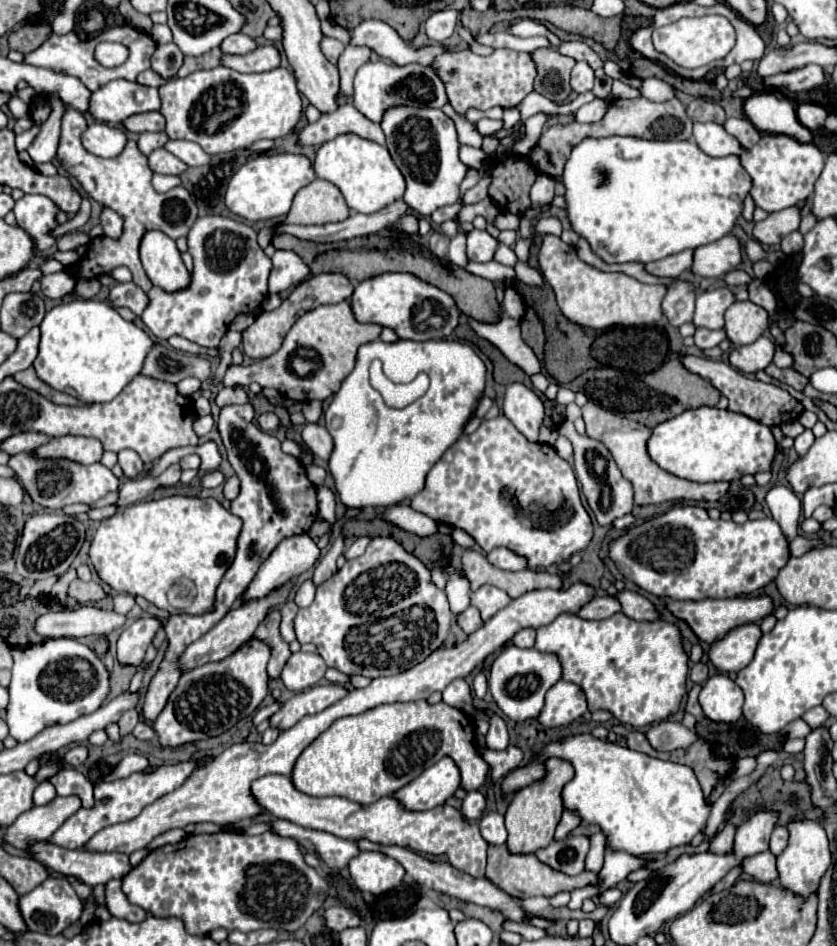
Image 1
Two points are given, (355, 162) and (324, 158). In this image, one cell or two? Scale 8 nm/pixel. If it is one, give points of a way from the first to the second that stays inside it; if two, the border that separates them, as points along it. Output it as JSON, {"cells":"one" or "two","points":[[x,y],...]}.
{"cells":"one","points":[[339,164]]}

